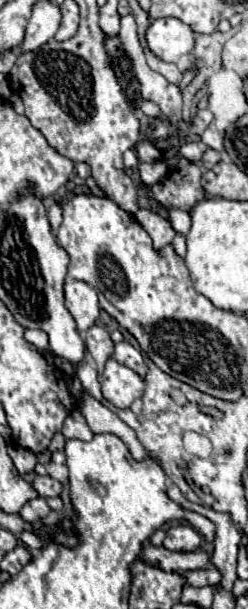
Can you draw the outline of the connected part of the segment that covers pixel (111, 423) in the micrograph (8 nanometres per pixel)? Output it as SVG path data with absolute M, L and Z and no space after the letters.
M84 391L84 397L82 397L82 399L84 399L84 401L82 401L80 411L82 411L82 415L86 417L88 427L92 429L92 433L114 433L114 435L118 435L118 437L126 443L126 447L130 449L130 453L134 455L134 459L138 459L138 461L142 461L142 459L146 459L146 457L152 457L152 455L142 447L142 443L138 441L136 433L134 433L118 415L114 415L114 413L112 413L108 407L104 407L100 401L92 399L86 391Z

